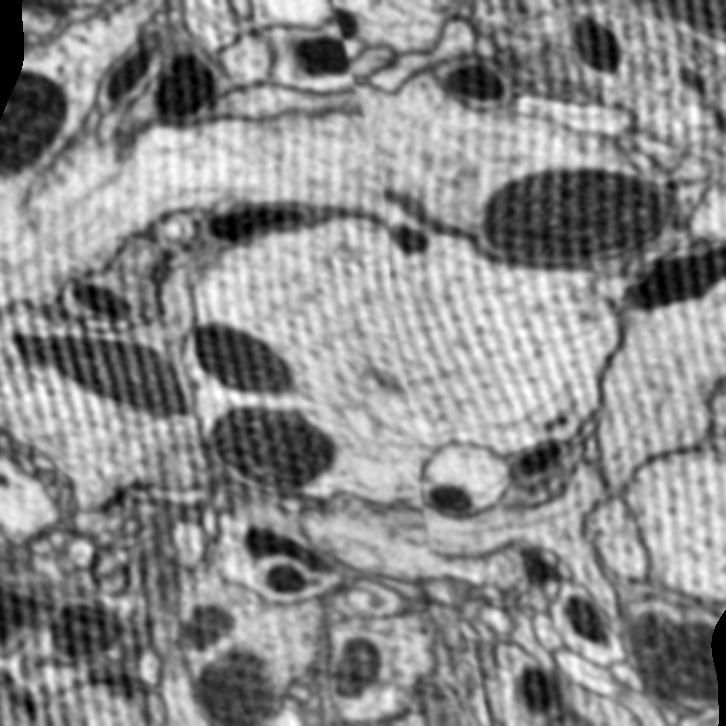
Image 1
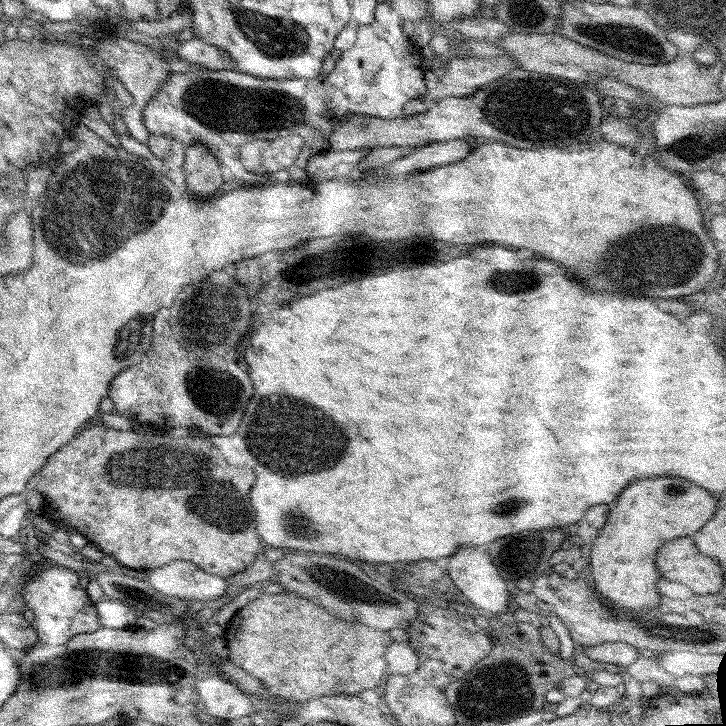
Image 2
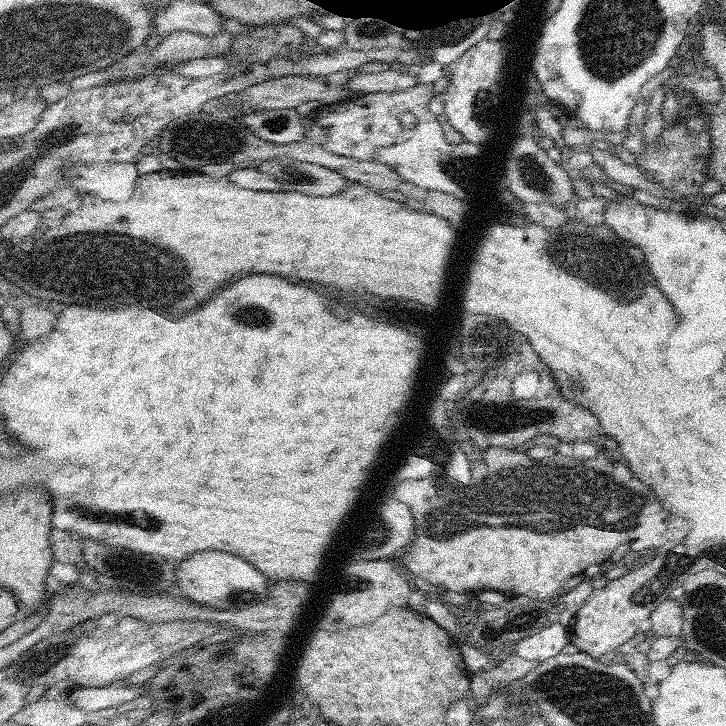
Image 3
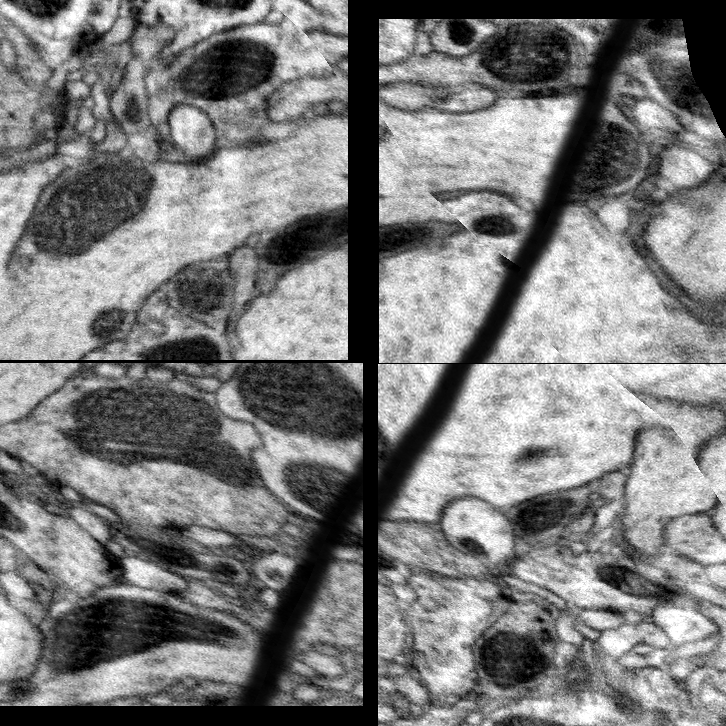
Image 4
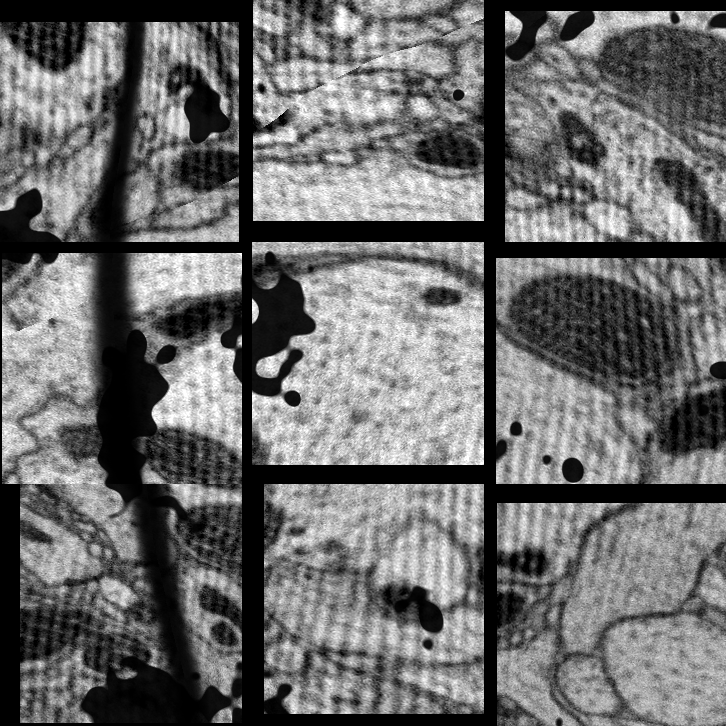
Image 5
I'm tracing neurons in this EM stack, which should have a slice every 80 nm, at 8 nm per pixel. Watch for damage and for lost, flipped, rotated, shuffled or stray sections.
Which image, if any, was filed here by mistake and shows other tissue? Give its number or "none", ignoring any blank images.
none

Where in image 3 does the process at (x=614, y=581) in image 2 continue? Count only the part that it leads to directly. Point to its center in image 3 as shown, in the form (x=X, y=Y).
(x=9, y=537)

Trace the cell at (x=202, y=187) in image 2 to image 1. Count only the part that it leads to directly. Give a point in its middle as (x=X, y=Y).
(x=249, y=61)

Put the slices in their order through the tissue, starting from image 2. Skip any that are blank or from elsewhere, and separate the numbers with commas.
2, 4, 3, 5, 1

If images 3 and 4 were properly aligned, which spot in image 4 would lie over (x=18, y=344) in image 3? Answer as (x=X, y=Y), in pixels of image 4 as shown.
(x=627, y=244)

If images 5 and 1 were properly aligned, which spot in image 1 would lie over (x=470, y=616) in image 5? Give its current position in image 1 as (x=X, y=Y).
(x=507, y=509)

